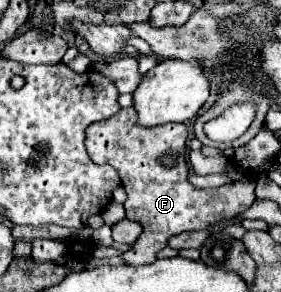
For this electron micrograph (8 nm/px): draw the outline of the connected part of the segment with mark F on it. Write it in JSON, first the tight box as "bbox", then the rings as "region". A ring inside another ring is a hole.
{"bbox":[86,108,256,266],"region":[[[122,108],[118,116],[104,120],[102,124],[92,124],[86,130],[86,148],[94,164],[110,164],[128,194],[124,208],[126,218],[142,226],[142,234],[121,256],[107,259],[113,266],[130,264],[140,266],[156,260],[156,252],[168,244],[168,238],[184,230],[206,230],[210,224],[220,220],[232,220],[244,210],[248,210],[254,200],[256,180],[242,178],[234,184],[222,188],[194,188],[188,182],[188,130],[184,124],[158,124],[142,126],[138,124],[138,114],[134,108]]]}

